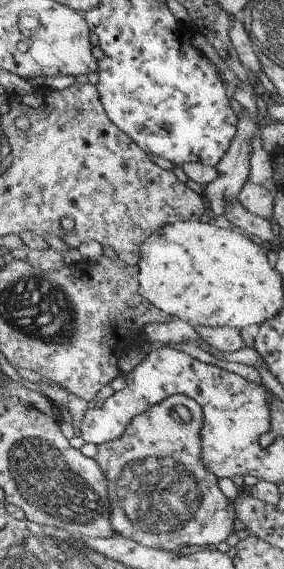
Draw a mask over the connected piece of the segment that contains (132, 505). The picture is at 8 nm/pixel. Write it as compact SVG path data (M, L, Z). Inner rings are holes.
M170 395L159 403L143 410L140 414L133 416L125 426L124 432L122 432L117 439L96 445L96 453L93 455L92 459L94 459L94 462L99 466L99 469L105 476L107 482L106 488L108 488L109 497L109 525L114 534L120 535L122 538L134 541L135 543L140 543L151 549L170 551L173 553L176 553L183 546L210 546L210 544L212 544L212 546L217 546L217 544L226 540L226 536L233 531L232 520L235 518L235 510L233 509L233 502L224 497L224 494L218 489L218 485L216 485L217 478L214 475L211 475L201 463L201 444L199 439L201 426L202 413L198 404L196 404L196 402L190 397L184 395ZM172 408L180 410L188 416L188 419L190 417L190 422L188 422L188 424L178 424L178 422L174 422L169 416L169 411Z

